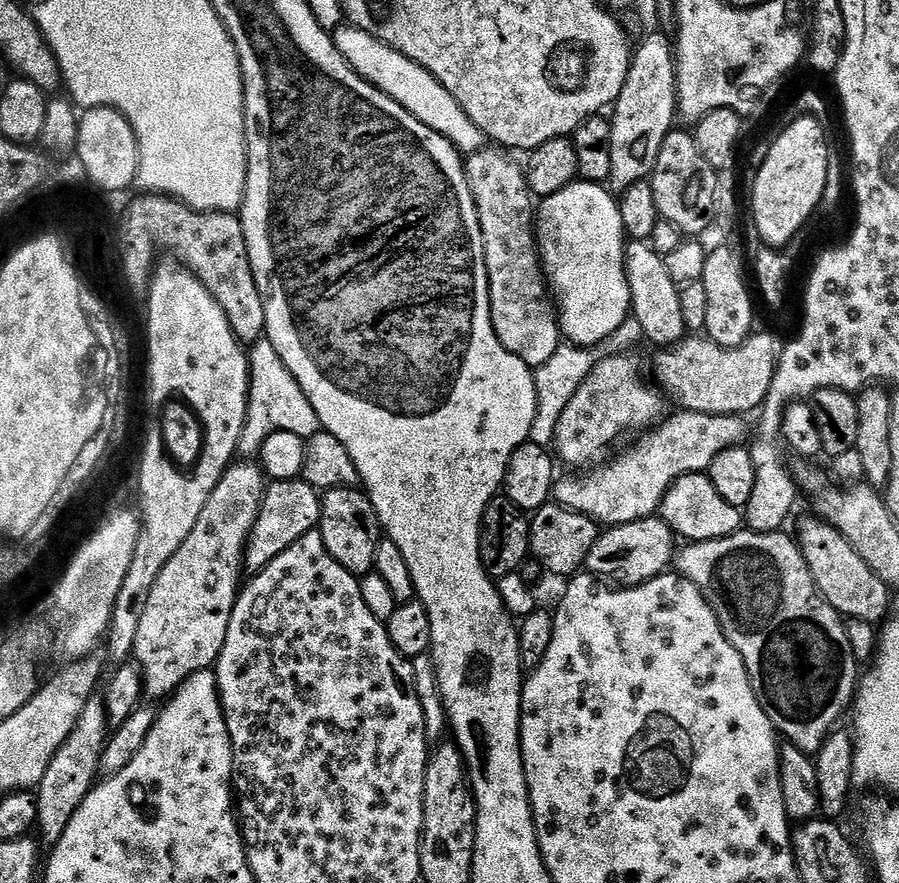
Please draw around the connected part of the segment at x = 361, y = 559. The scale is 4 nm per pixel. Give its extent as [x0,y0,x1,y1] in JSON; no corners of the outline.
[318,487,382,578]

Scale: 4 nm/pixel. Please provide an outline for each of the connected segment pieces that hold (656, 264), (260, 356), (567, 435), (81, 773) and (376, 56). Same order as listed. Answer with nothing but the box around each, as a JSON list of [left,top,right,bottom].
[[625,241,687,348],[239,338,321,457],[554,354,665,470],[34,694,110,846],[334,26,485,153]]

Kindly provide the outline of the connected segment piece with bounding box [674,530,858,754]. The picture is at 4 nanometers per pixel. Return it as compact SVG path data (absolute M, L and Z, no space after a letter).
M741 530L726 538L688 542L683 545L684 549L681 547L675 553L674 568L679 575L688 577L688 579L699 586L700 593L708 599L708 605L715 610L726 638L734 646L734 650L738 650L742 654L742 662L748 671L754 694L758 698L762 710L776 728L777 733L787 743L798 746L798 750L815 754L819 752L829 734L839 725L836 723L839 722L840 715L847 708L849 711L850 705L853 703L858 691L858 672L856 676L858 661L854 658L854 650L850 650L850 638L848 637L845 617L836 612L834 606L820 595L819 590L816 588L815 580L811 576L810 566L807 565L806 558L803 556L803 550L800 549L799 543L791 535L788 537L786 533L787 531L784 530L772 533Z

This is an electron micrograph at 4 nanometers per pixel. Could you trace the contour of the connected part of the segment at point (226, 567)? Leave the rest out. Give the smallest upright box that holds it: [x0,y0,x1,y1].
[132,462,266,701]

